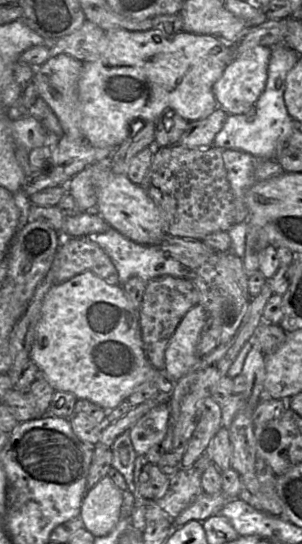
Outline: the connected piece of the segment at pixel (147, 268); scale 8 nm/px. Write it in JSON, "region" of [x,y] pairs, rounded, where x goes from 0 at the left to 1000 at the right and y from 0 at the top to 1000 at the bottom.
{"region":[[[374,419],[358,421],[344,428],[295,432],[295,436],[305,443],[321,447],[364,472],[387,496],[387,515],[394,524],[407,524],[427,511],[440,507],[454,507],[480,518],[546,506],[616,511],[623,494],[603,489],[556,465],[533,460],[523,450],[457,449],[417,438],[411,432]]]}

